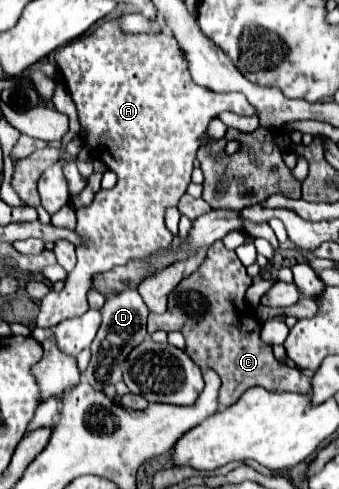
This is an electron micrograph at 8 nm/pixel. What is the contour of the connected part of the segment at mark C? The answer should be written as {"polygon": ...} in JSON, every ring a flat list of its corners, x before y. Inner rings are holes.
{"polygon":[[215,241,209,247,207,261,203,261,197,273,185,277,171,293,169,305,163,315,149,315,147,331,179,331,185,337,185,353,201,369,213,369,221,377,219,407,225,409,239,401,239,397,253,385,261,385,269,391,311,391,311,377,299,369,281,365,273,355,273,349,261,341,261,323,253,315,253,307,247,303,245,293,253,279,247,275,245,265,235,251,225,249,223,241]]}

